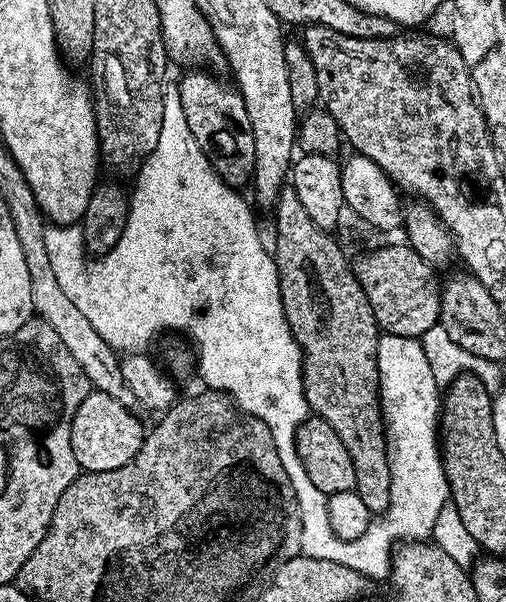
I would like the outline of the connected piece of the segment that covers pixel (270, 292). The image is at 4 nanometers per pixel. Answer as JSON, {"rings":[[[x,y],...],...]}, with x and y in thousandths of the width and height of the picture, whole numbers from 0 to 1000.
{"rings":[[[340,156],[326,164],[324,188],[320,189],[320,223],[312,223],[312,243],[300,254],[285,264],[285,272],[279,276],[273,291],[267,294],[269,314],[259,314],[257,319],[257,350],[253,355],[253,374],[245,379],[241,395],[233,395],[227,409],[211,419],[209,424],[196,429],[178,430],[176,420],[166,409],[166,387],[152,374],[121,372],[117,375],[89,377],[91,389],[91,422],[99,427],[99,442],[107,447],[107,462],[115,462],[115,468],[123,475],[123,482],[138,495],[138,502],[146,502],[146,508],[154,508],[154,517],[178,533],[178,542],[186,542],[186,548],[194,548],[194,555],[202,555],[202,561],[219,575],[245,588],[263,588],[269,585],[285,585],[291,580],[291,571],[306,561],[314,551],[324,551],[334,545],[340,551],[366,551],[383,573],[385,590],[391,593],[391,625],[405,633],[401,635],[413,645],[429,645],[435,651],[447,651],[466,673],[480,684],[490,684],[496,691],[518,694],[518,701],[526,701],[526,708],[534,708],[534,714],[542,721],[542,741],[549,741],[549,761],[557,761],[557,774],[565,781],[565,794],[573,794],[573,807],[581,807],[581,821],[589,827],[589,847],[597,854],[597,907],[595,919],[613,927],[636,927],[644,934],[668,934],[676,940],[692,940],[692,947],[708,947],[717,957],[741,960],[741,957],[769,955],[775,942],[775,920],[781,915],[783,905],[792,900],[810,897],[848,895],[848,890],[874,850],[874,844],[883,842],[891,817],[887,814],[887,801],[881,794],[875,757],[870,754],[868,743],[868,689],[870,673],[874,669],[874,654],[870,640],[858,628],[858,618],[850,613],[850,601],[842,596],[842,585],[824,560],[771,556],[757,553],[749,565],[747,611],[753,626],[751,635],[751,678],[759,689],[761,723],[767,728],[767,736],[773,751],[773,804],[771,804],[771,841],[759,850],[749,850],[737,855],[733,867],[725,870],[719,887],[709,894],[692,897],[672,897],[660,887],[660,880],[652,874],[652,854],[648,852],[648,826],[642,824],[636,814],[628,814],[628,807],[621,807],[621,801],[613,801],[613,787],[605,787],[605,774],[597,774],[597,761],[585,751],[585,716],[593,713],[593,704],[599,698],[609,696],[613,679],[605,661],[601,659],[601,601],[593,590],[593,576],[581,561],[581,555],[573,548],[573,542],[561,527],[557,515],[557,495],[553,493],[553,452],[545,445],[545,434],[540,420],[522,414],[522,405],[514,400],[514,385],[506,380],[506,365],[498,360],[498,346],[486,334],[474,327],[476,321],[464,312],[453,312],[449,302],[419,281],[419,271],[407,264],[403,252],[391,243],[391,236],[383,236],[383,223],[375,223],[375,208],[368,204],[368,189],[360,186],[360,169],[354,158]]]}

